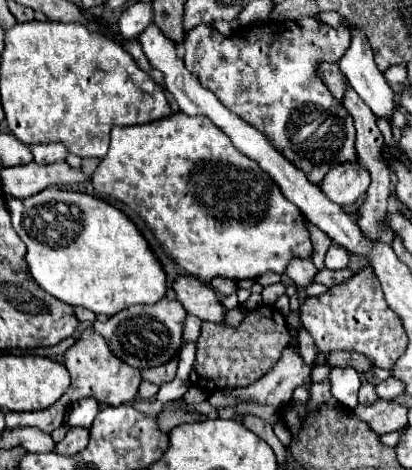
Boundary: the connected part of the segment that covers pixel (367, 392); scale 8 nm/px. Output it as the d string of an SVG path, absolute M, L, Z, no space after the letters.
M364 383L364 385L360 387L360 393L358 393L360 405L370 405L370 403L374 403L376 399L378 399L378 397L376 397L376 393L374 393L374 385Z

